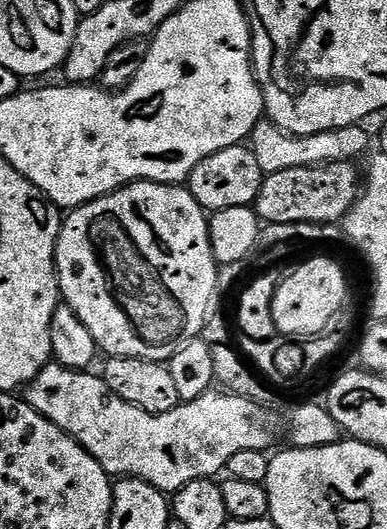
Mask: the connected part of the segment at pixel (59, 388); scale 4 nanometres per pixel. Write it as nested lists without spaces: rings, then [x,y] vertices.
[[[50,361],[25,388],[25,400],[45,420],[57,424],[73,440],[77,440],[101,464],[107,474],[116,479],[140,478],[153,488],[164,492],[174,492],[193,484],[193,480],[214,479],[215,473],[226,471],[229,459],[237,452],[246,452],[249,448],[270,451],[275,442],[275,422],[268,411],[256,402],[251,402],[239,394],[224,392],[219,388],[208,390],[205,396],[197,400],[180,404],[164,414],[150,414],[117,396],[103,382],[98,373],[87,370],[70,370],[60,362]]]

